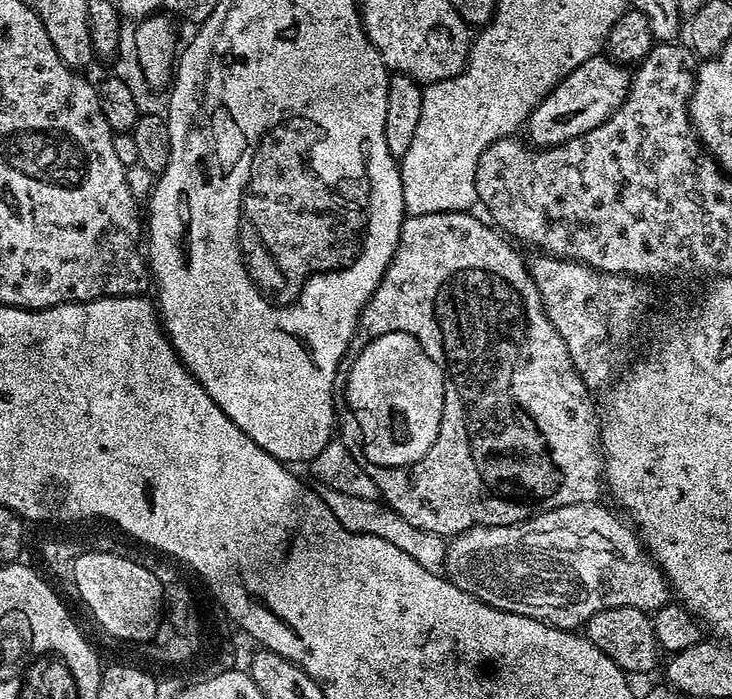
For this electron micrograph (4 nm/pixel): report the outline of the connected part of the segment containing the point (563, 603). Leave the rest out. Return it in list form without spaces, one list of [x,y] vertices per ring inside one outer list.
[[[600,502],[594,504],[571,504],[570,506],[555,508],[549,512],[538,512],[532,519],[523,520],[517,524],[490,526],[489,528],[471,528],[465,532],[460,532],[447,541],[448,549],[444,555],[443,566],[446,578],[454,586],[458,586],[458,590],[466,590],[466,594],[470,594],[498,610],[522,614],[526,618],[534,618],[544,624],[553,624],[554,627],[565,630],[576,630],[581,626],[587,625],[589,618],[607,608],[630,606],[651,614],[656,609],[661,608],[663,604],[669,603],[670,585],[668,579],[664,577],[664,571],[660,569],[660,565],[648,555],[635,527],[623,515],[620,515],[621,517],[615,516],[610,509],[603,508],[602,505],[603,503]]]

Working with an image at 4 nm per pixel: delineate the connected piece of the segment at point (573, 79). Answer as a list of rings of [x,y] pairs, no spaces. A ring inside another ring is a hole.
[[[604,54],[582,62],[578,70],[562,78],[555,90],[533,110],[526,125],[527,139],[541,148],[553,148],[555,144],[578,138],[594,130],[594,126],[606,122],[606,118],[610,118],[610,114],[622,106],[632,86],[633,73],[623,67],[627,68]]]

